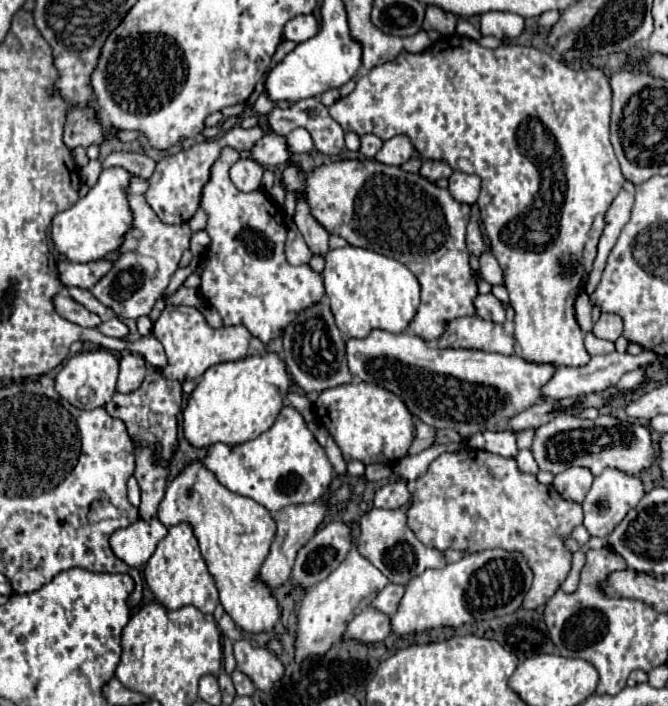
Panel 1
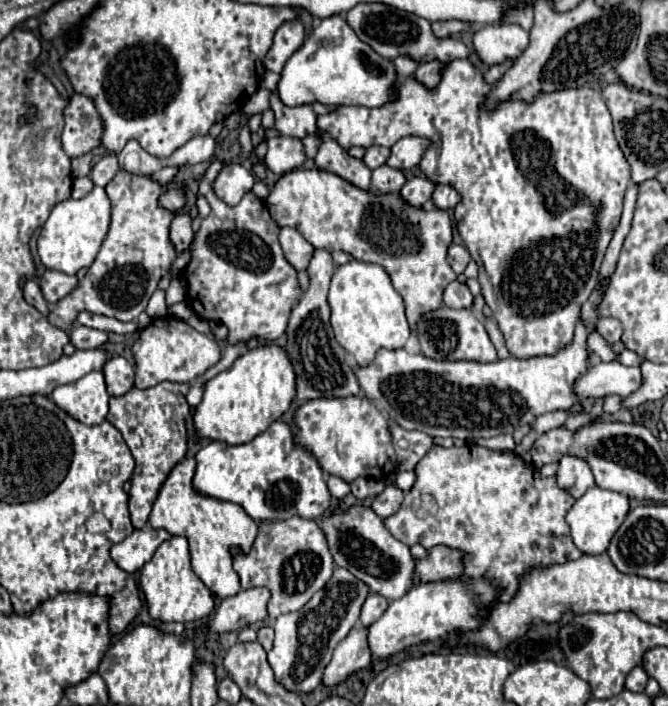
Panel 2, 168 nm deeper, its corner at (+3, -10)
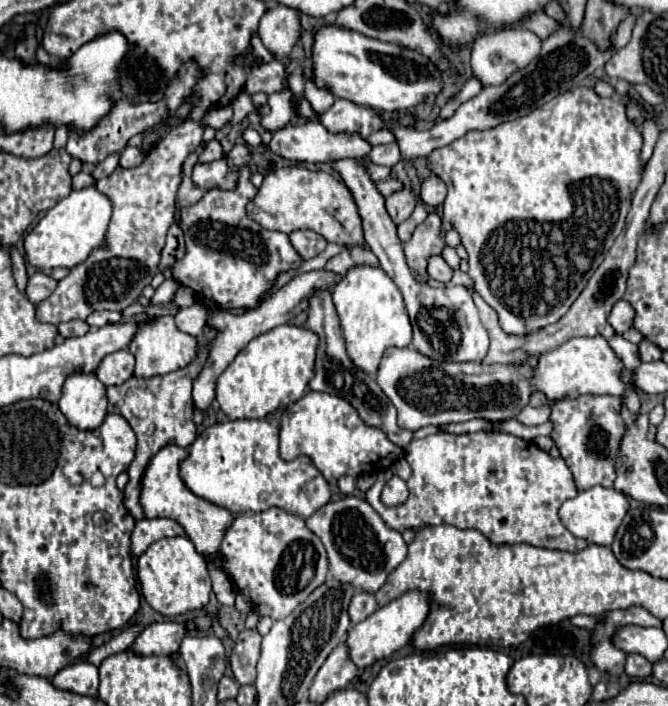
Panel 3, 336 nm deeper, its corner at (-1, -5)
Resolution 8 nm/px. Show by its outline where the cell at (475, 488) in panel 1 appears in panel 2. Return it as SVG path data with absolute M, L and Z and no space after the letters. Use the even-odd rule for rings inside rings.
M464 444L460 448L432 446L416 464L414 472L416 482L412 490L404 496L400 510L384 518L384 526L394 538L408 546L422 544L424 548L430 548L444 544L462 550L466 554L466 576L474 580L490 580L502 602L508 602L516 594L518 580L530 566L562 564L582 556L570 538L570 528L566 526L566 510L570 510L576 500L556 484L556 476L544 478L534 464L526 464L516 452L496 452L478 444Z

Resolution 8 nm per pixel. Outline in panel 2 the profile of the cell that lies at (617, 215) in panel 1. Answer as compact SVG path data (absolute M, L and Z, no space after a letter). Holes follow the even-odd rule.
M582 322L576 324L574 340L560 348L552 356L534 356L534 358L506 358L496 360L490 364L480 362L438 362L432 358L426 358L424 354L408 354L406 350L378 350L374 362L366 368L356 370L356 378L360 382L362 392L384 410L384 414L400 424L406 430L420 430L428 436L450 436L460 440L480 440L480 438L492 438L498 434L512 434L516 428L524 424L532 424L536 416L556 410L570 410L576 402L582 398L574 392L574 382L586 374L588 370L588 332Z

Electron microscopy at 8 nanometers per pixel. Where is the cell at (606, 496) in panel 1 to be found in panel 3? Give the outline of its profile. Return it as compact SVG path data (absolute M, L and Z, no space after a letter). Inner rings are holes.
M596 485L596 487L590 487L586 491L580 491L574 499L564 501L558 515L564 523L564 527L574 537L586 539L588 543L596 543L596 545L612 545L616 529L622 523L626 511L628 511L628 499L624 493L620 493L612 487L606 489L602 485Z

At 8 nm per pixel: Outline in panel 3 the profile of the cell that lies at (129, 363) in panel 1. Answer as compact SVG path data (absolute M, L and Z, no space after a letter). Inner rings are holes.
M120 349L116 353L106 355L98 365L96 375L106 387L122 385L134 375L134 355L128 349Z

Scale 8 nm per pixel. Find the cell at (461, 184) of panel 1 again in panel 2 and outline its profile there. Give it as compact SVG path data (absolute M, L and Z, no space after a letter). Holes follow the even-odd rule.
M436 184L434 192L432 192L432 202L440 208L440 210L452 210L458 204L458 192L452 186L444 186L444 184Z

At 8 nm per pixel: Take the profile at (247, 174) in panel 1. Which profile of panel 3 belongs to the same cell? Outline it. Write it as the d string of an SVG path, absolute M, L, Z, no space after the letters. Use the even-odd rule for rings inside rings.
M226 159L212 163L198 163L192 171L192 181L200 189L234 189L238 183L238 171L228 167Z

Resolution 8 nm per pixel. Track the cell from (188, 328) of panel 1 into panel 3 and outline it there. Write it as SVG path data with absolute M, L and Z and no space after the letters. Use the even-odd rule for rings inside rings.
M164 315L158 317L152 323L142 323L134 335L134 339L130 341L130 353L136 357L136 377L156 377L156 375L166 375L172 371L178 371L186 365L190 365L194 361L194 357L198 357L198 339L180 331L174 323L172 315Z

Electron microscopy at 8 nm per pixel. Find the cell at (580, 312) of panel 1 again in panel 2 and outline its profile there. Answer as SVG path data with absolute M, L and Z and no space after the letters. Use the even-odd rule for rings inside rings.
M594 332L594 334L590 334L588 336L588 346L590 346L590 350L602 360L602 362L612 362L612 360L616 360L616 352L610 348L610 344L598 334L598 332Z

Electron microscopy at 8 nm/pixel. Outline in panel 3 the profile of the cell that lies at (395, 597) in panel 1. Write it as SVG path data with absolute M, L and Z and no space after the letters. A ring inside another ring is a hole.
M362 591L362 593L358 593L358 595L352 597L352 603L350 603L350 619L352 619L354 623L360 623L360 621L364 621L366 617L370 617L378 607L380 607L380 605L378 605L376 597L374 597L372 593Z

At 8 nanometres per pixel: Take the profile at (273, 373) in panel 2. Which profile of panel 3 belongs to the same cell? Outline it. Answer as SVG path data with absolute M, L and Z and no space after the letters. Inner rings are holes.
M278 325L252 339L216 381L216 401L230 419L264 419L266 415L298 401L312 379L318 337L294 325Z

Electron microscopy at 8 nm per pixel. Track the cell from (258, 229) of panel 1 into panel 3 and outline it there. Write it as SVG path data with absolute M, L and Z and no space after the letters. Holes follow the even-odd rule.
M240 169L234 191L210 189L192 207L180 213L180 227L186 239L186 255L174 263L172 275L184 287L190 287L198 299L214 303L222 309L256 309L270 297L270 289L284 271L298 269L302 257L290 245L288 235L262 229L246 213L246 205L256 197L258 187L250 181L250 171Z

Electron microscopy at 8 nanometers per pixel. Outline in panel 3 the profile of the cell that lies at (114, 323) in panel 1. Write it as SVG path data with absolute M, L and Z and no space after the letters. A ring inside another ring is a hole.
M66 321L58 325L58 333L62 337L82 337L90 331L90 325L86 325L86 321Z

